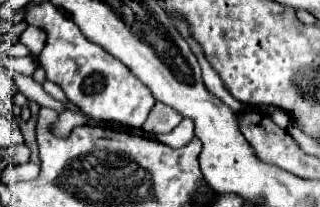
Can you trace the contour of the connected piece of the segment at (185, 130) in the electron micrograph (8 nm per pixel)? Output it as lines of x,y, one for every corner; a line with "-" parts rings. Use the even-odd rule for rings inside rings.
183,118
179,122
179,126
173,128
173,132
169,132
169,134
153,134
153,136
155,136
155,140
159,140
159,142
171,146
171,148
181,148
181,146
185,146
195,136
193,128
195,128
193,120

